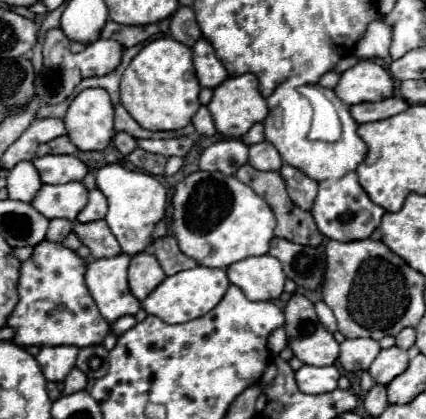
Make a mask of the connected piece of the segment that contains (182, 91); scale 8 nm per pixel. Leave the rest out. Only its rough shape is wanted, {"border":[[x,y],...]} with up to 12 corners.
{"border":[[152,39],[126,67],[120,103],[148,131],[200,109],[192,51]]}

